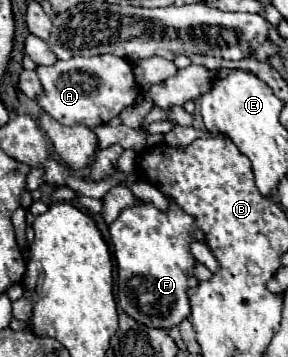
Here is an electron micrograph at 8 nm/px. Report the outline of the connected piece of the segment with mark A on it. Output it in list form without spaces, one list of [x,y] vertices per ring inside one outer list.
[[[113,54],[71,58],[67,62],[55,62],[53,66],[39,66],[35,72],[39,74],[43,86],[43,92],[35,100],[39,102],[43,112],[53,116],[63,126],[85,124],[89,128],[95,128],[119,116],[121,110],[131,106],[139,96],[131,64],[125,58]]]

